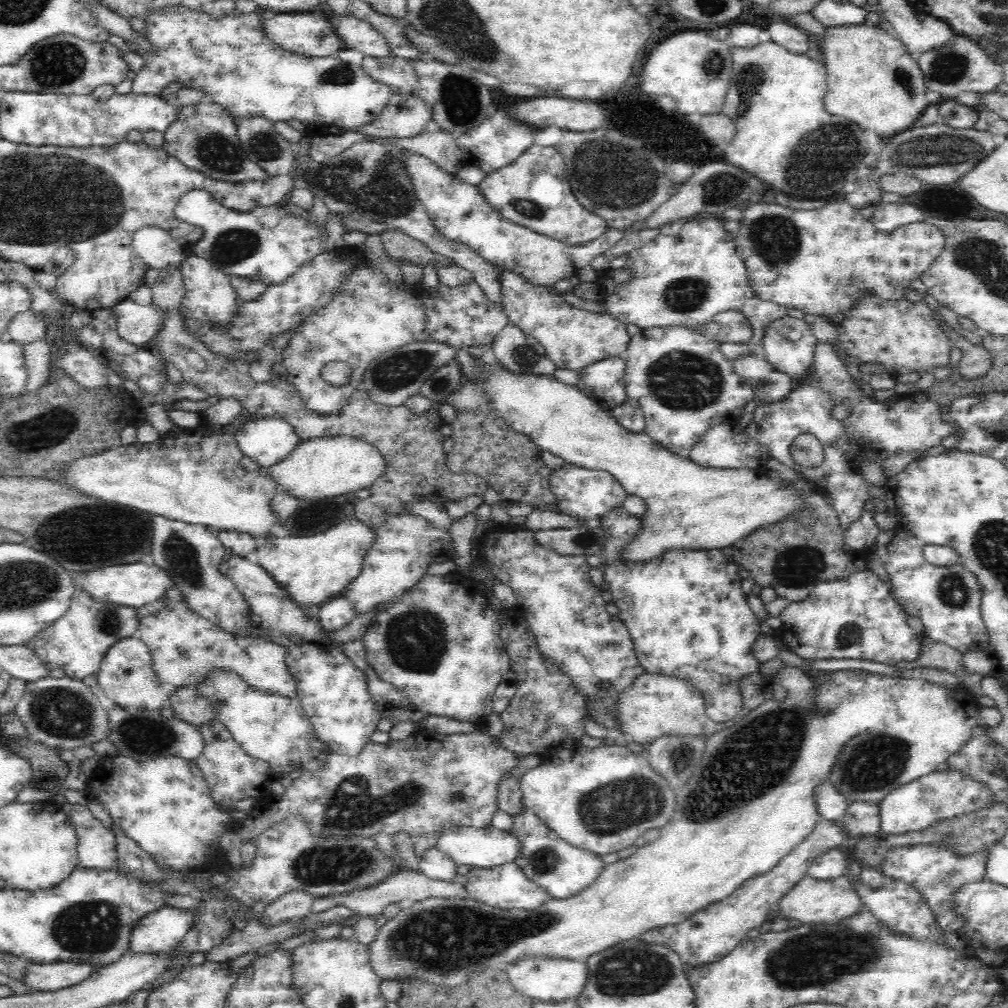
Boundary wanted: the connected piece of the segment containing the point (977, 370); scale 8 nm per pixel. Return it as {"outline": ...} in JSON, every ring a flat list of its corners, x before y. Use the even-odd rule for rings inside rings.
{"outline":[[948,330,946,335,956,340,955,347,962,351,962,359,957,365,958,377,968,382,984,378,991,368,991,357,984,347,974,345,968,340,962,340,956,336,952,330]]}

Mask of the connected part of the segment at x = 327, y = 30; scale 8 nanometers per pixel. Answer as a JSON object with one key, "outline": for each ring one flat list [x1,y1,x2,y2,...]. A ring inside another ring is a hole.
{"outline":[[316,11,276,13,272,18,264,20,262,30,265,37,274,46,292,54,300,54,310,58,326,58,337,56,338,51,343,49,343,43,338,38,335,28,322,18,322,14,316,14]]}

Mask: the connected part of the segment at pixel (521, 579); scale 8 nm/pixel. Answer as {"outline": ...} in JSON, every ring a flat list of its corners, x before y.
{"outline":[[513,528,496,537,493,546,484,548,484,556,493,570,495,578,510,586,516,596,516,606,525,612,526,622,537,638,537,647,542,658,555,664,565,674,586,699,588,720,600,724,608,730,620,730,620,694,630,690,634,682,645,673,644,667,636,656,628,627,619,619,619,615,610,615,604,609,605,602,598,595,596,585,590,580,590,566,582,556,562,556,544,550,535,544,529,529]]}

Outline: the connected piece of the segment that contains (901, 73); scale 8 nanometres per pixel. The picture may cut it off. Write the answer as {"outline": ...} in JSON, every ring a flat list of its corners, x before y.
{"outline":[[871,23,845,24,844,26,827,27,819,45,822,50,822,62,826,71,827,89,825,92,826,110,830,114,840,114,862,128,878,132,886,140,898,131,906,130,926,108,926,85,923,72,919,69,916,55,908,52,907,46,892,34,886,26]]}

